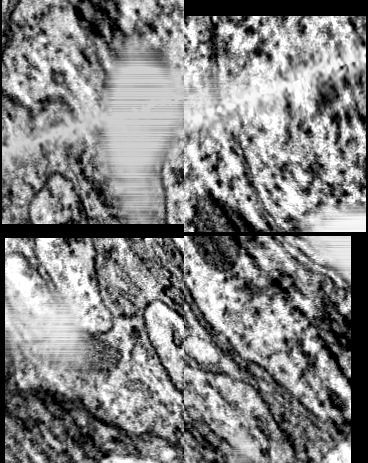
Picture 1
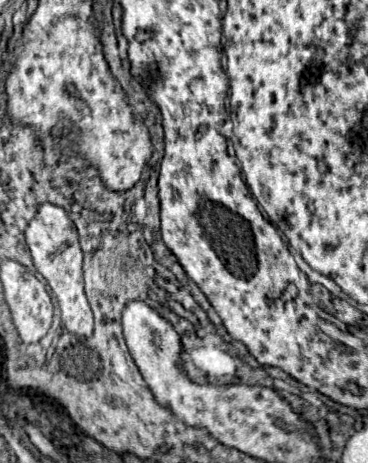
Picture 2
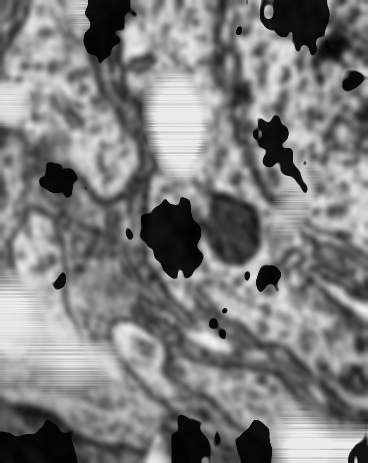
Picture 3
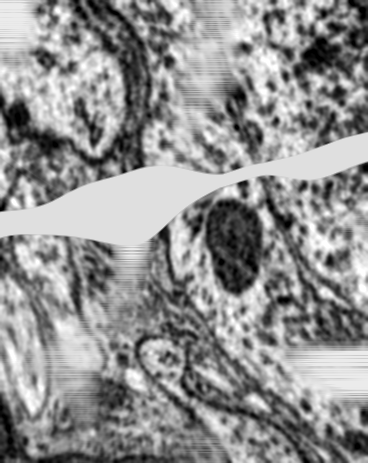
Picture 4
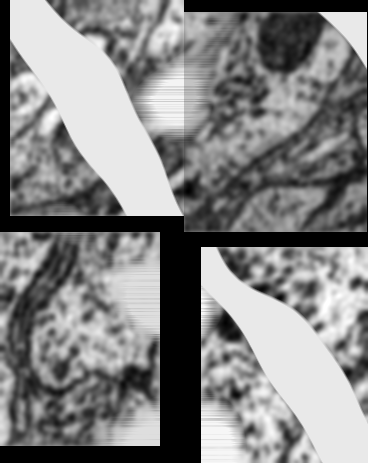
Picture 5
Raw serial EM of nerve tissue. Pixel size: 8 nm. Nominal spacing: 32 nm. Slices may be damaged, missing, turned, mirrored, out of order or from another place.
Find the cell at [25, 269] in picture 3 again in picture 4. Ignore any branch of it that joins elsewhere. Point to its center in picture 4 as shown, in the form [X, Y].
[40, 242]

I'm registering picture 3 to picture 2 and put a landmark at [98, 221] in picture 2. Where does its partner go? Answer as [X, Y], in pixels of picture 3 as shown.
[83, 238]

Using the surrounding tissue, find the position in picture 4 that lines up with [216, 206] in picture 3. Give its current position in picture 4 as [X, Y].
[222, 214]

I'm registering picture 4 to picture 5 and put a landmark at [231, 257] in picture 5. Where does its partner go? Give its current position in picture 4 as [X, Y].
[344, 8]

